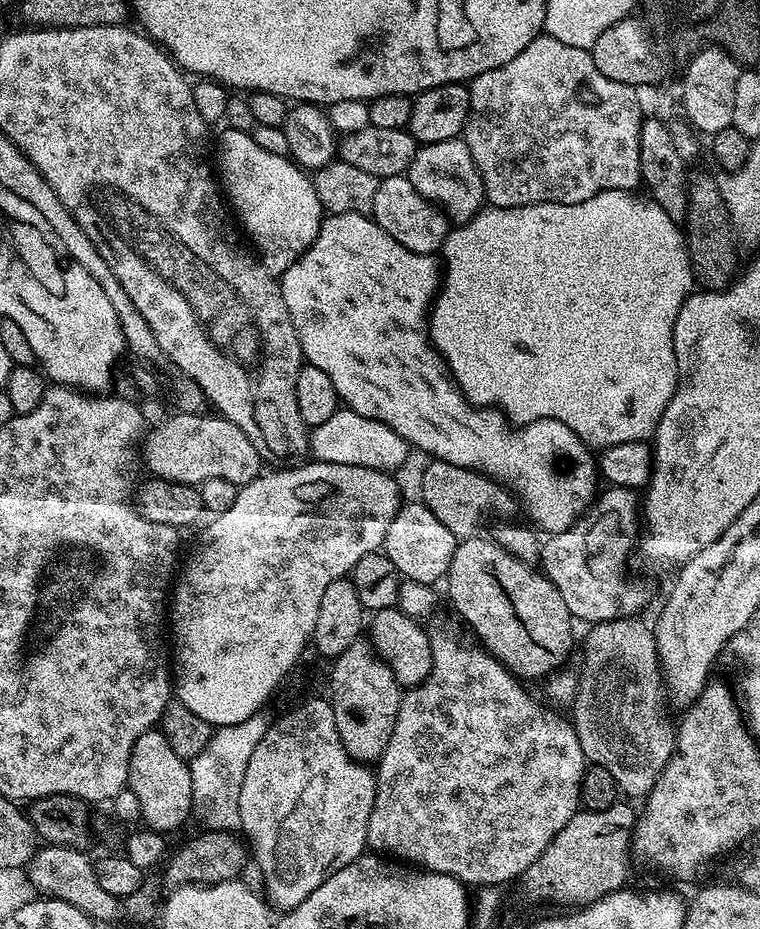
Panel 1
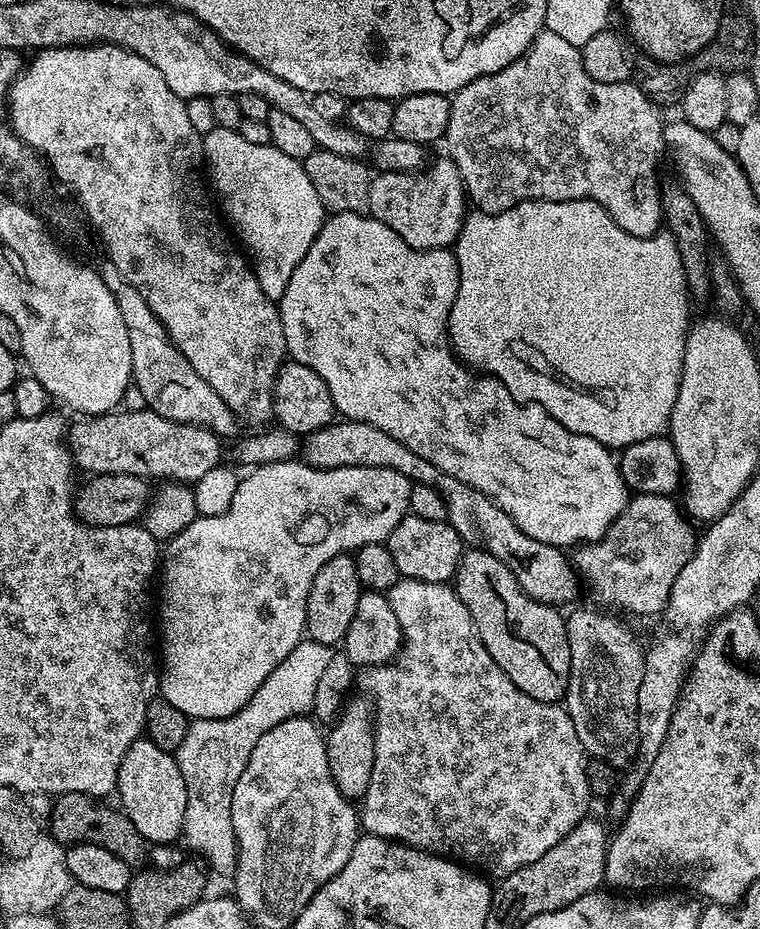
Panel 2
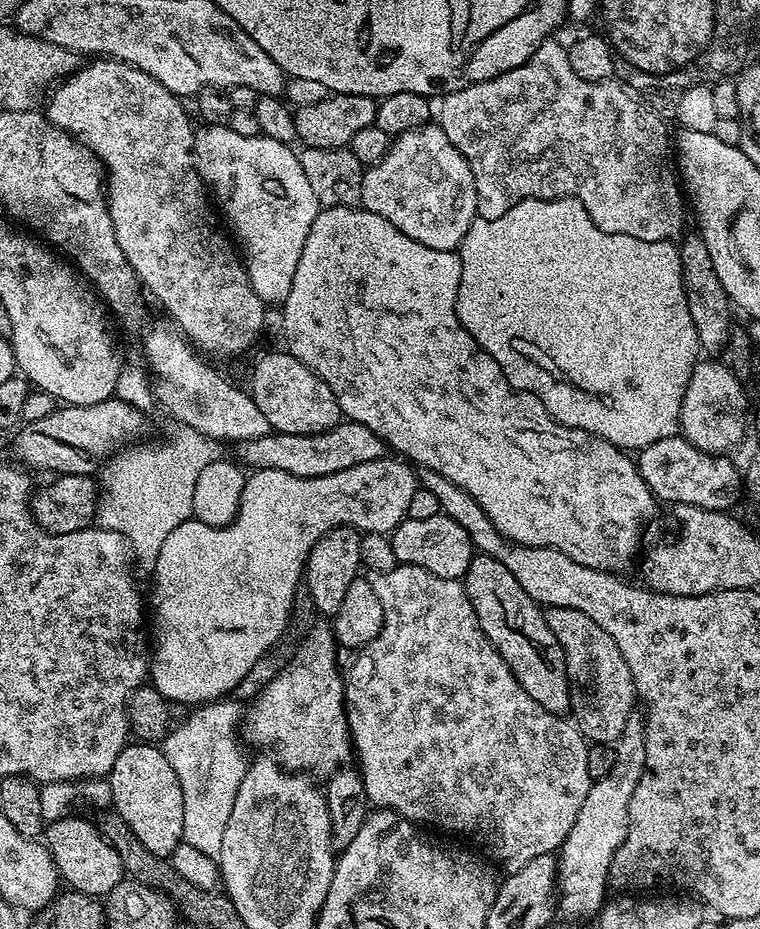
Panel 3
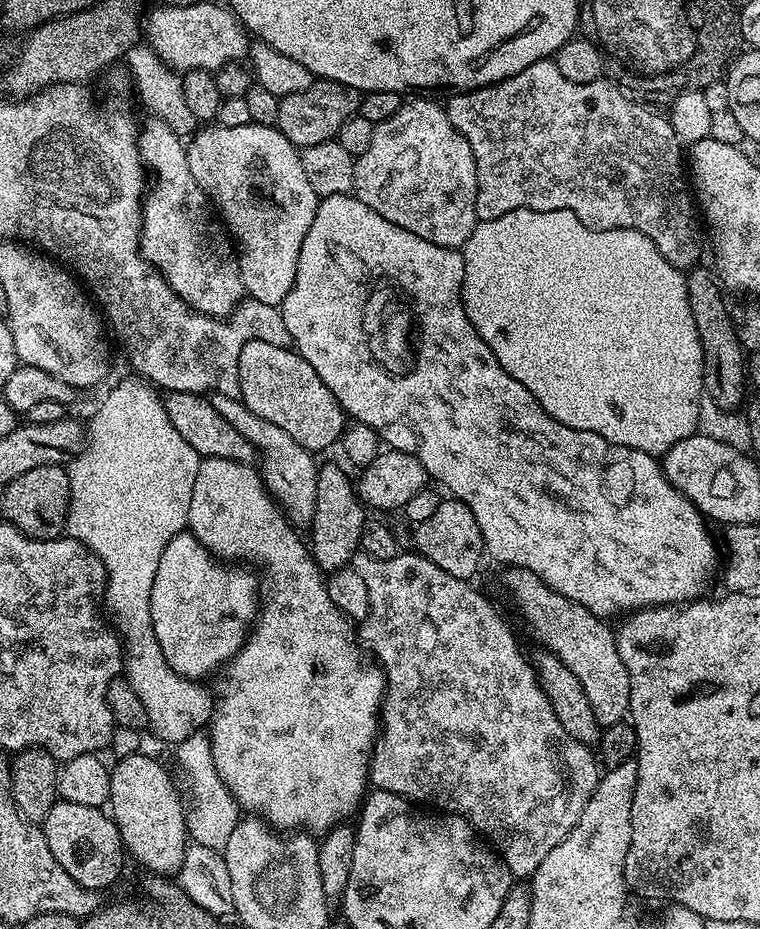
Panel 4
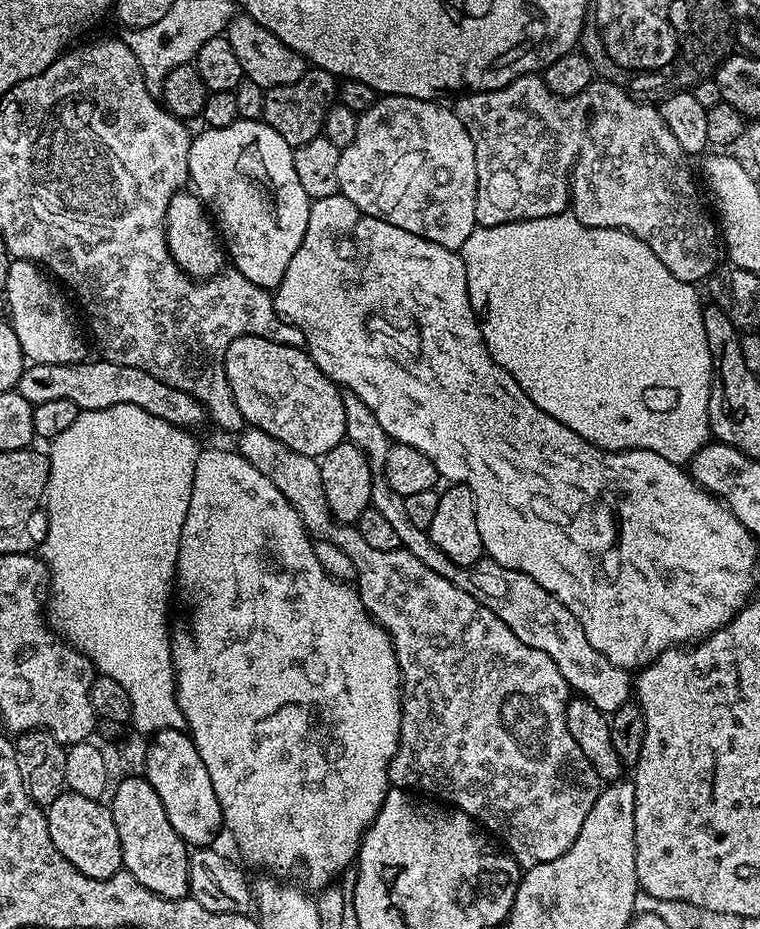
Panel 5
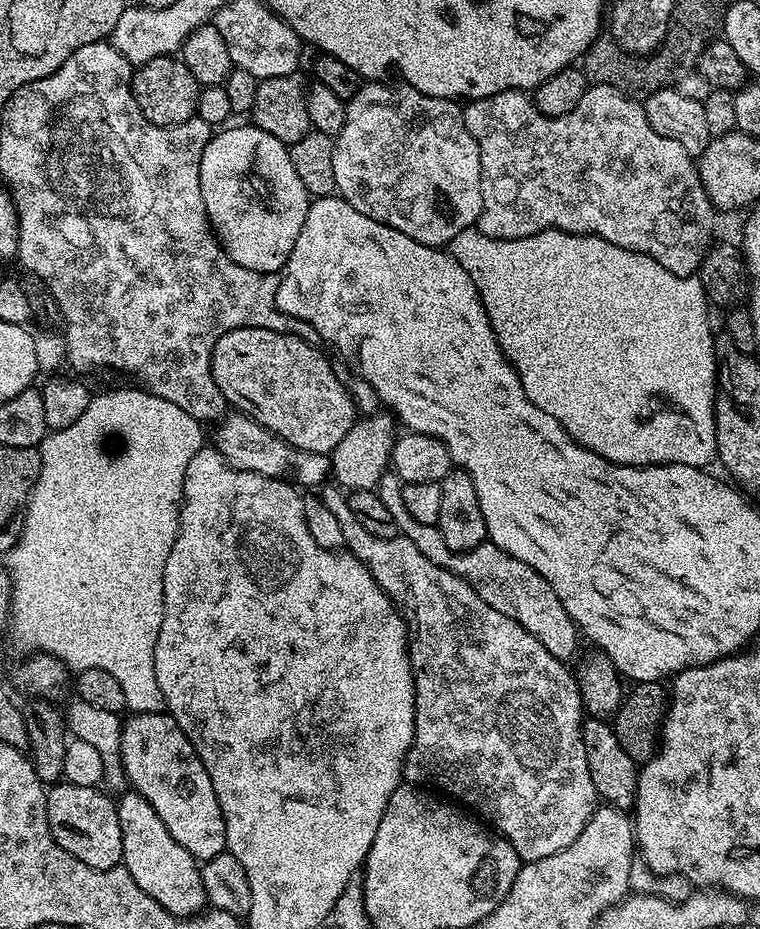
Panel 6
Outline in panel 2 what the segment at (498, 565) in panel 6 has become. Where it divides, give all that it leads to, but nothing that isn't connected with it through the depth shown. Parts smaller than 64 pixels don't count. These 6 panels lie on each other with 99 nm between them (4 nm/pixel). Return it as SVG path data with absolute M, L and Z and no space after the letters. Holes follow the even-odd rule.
M580 608L577 612L567 613L566 623L570 642L570 681L574 685L574 690L569 691L566 696L570 722L574 722L574 730L578 730L578 738L589 757L604 760L613 766L621 766L620 764L624 763L627 765L633 756L631 750L624 747L631 740L637 739L638 686L642 686L645 649L642 644L640 648L635 634L626 625L619 624L612 616L591 612L588 608Z

